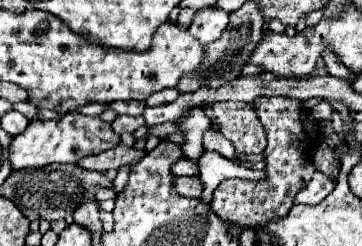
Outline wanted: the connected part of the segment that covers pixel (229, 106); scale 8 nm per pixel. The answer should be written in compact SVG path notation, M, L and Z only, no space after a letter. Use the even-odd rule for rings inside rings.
M212 103L204 107L212 121L218 121L220 133L234 145L236 153L262 153L266 147L266 131L252 103Z

